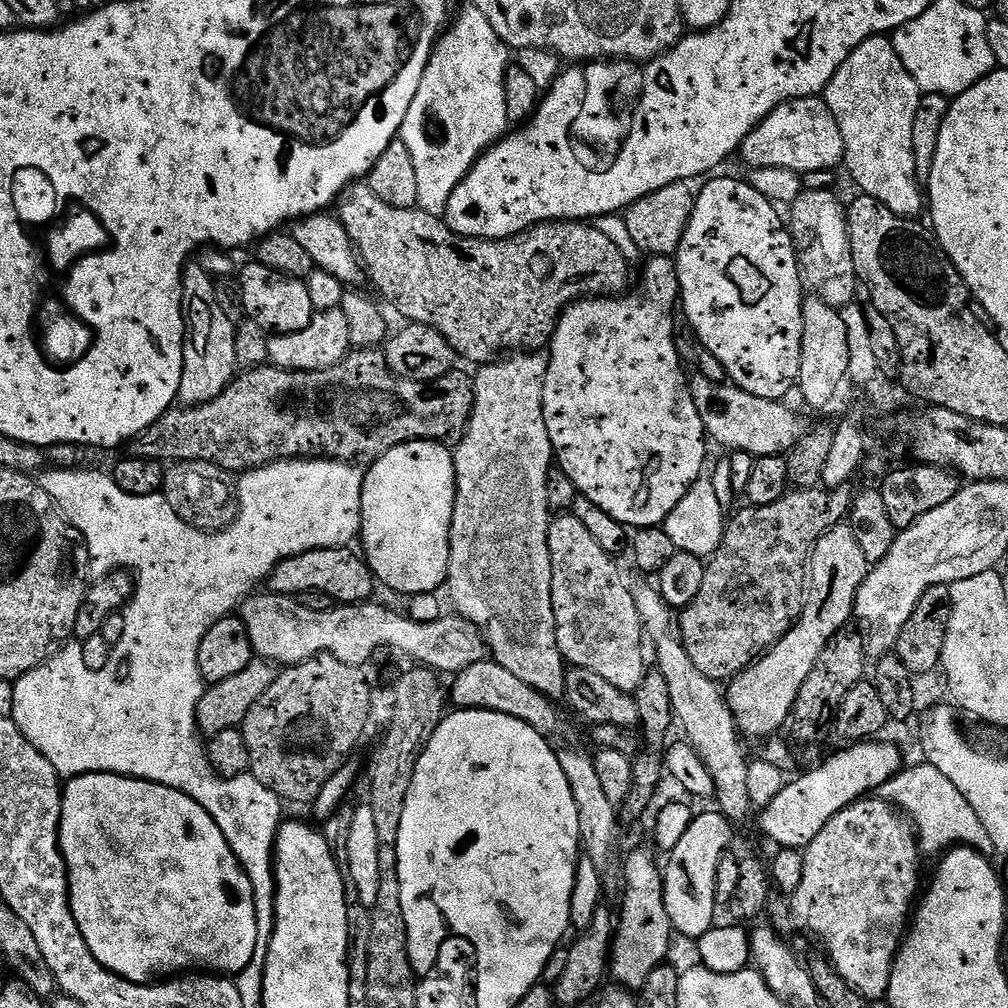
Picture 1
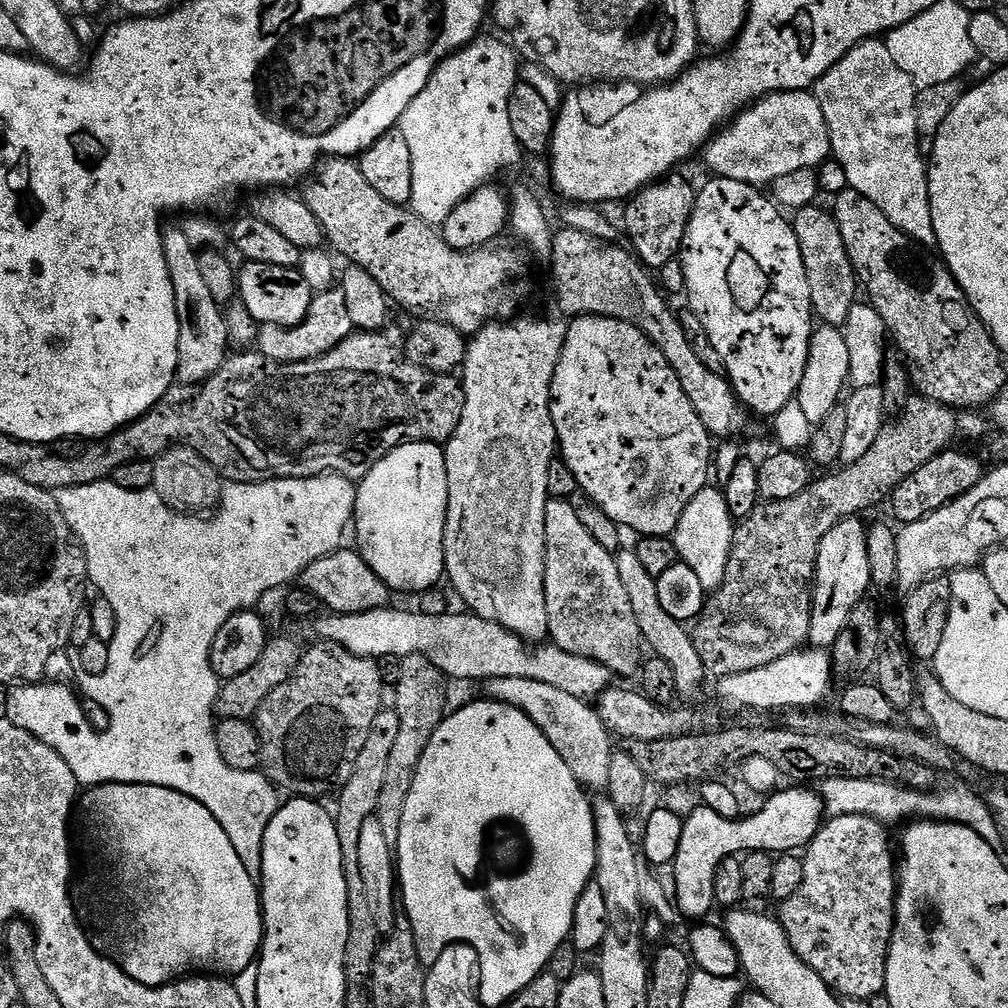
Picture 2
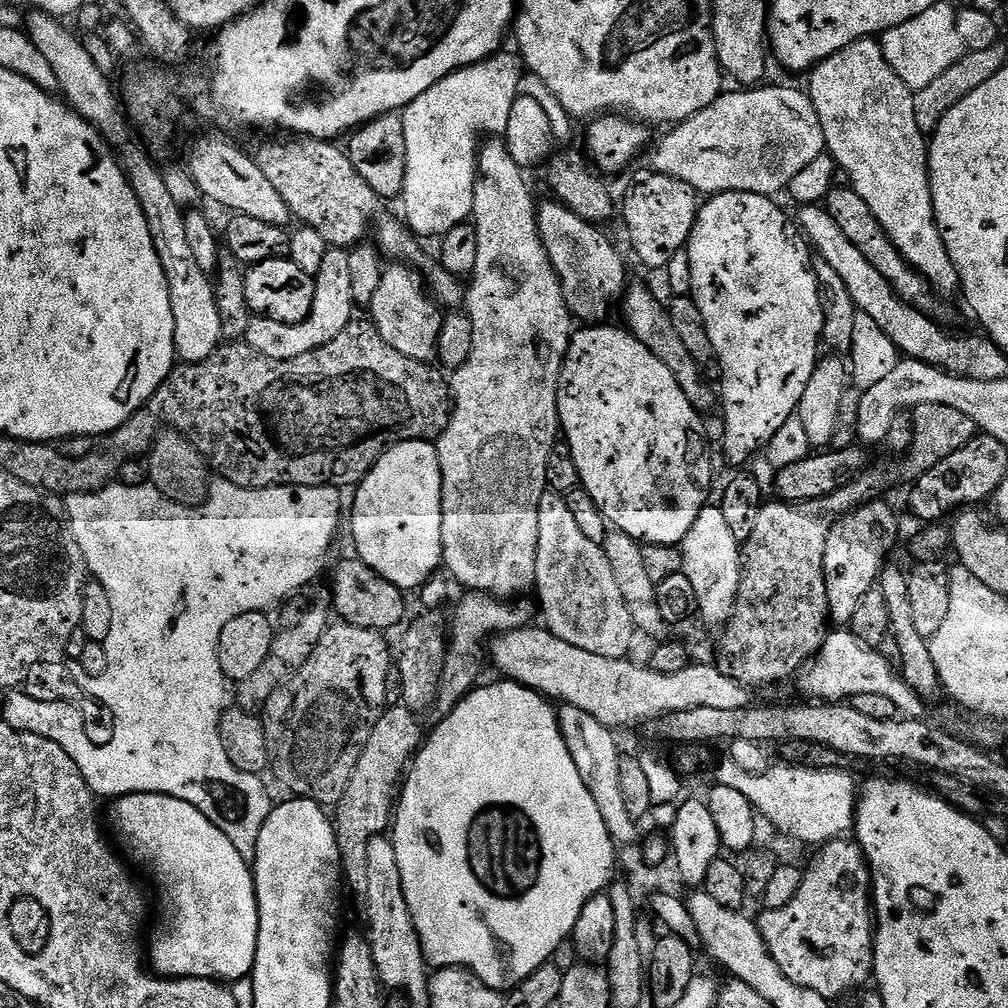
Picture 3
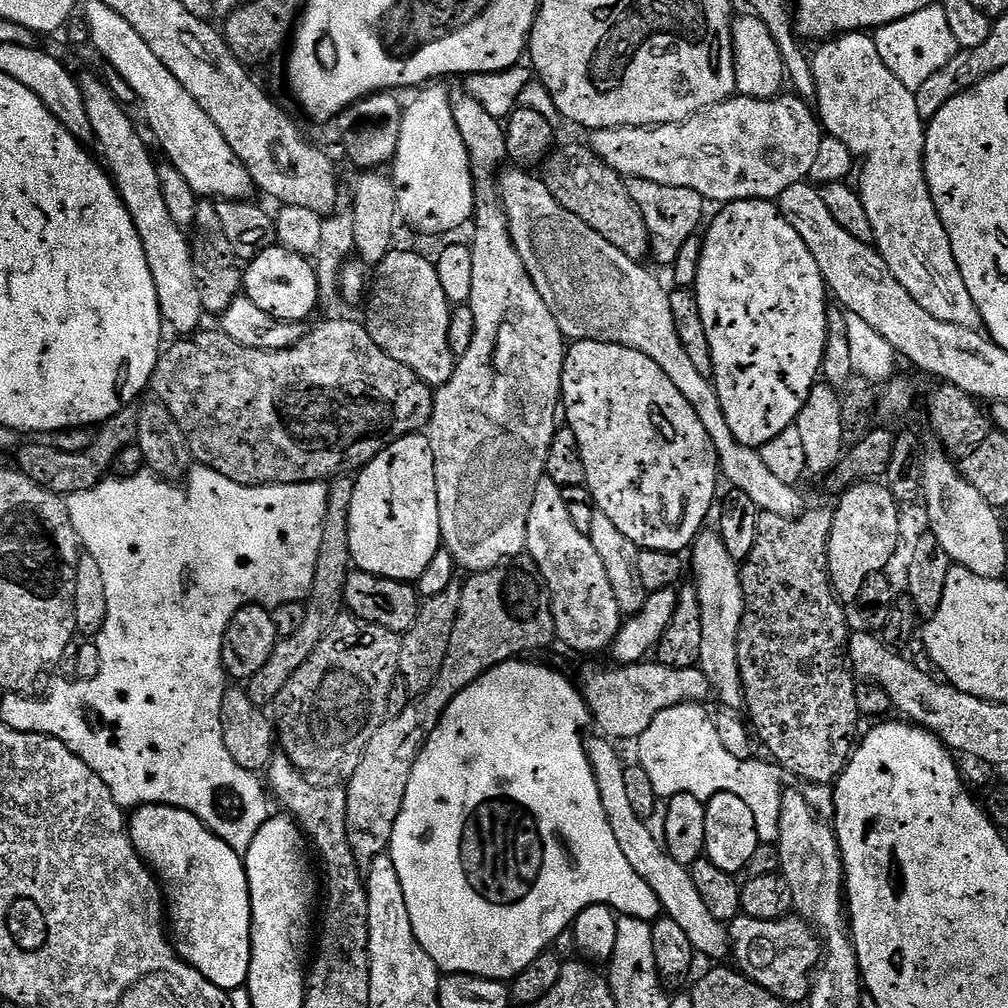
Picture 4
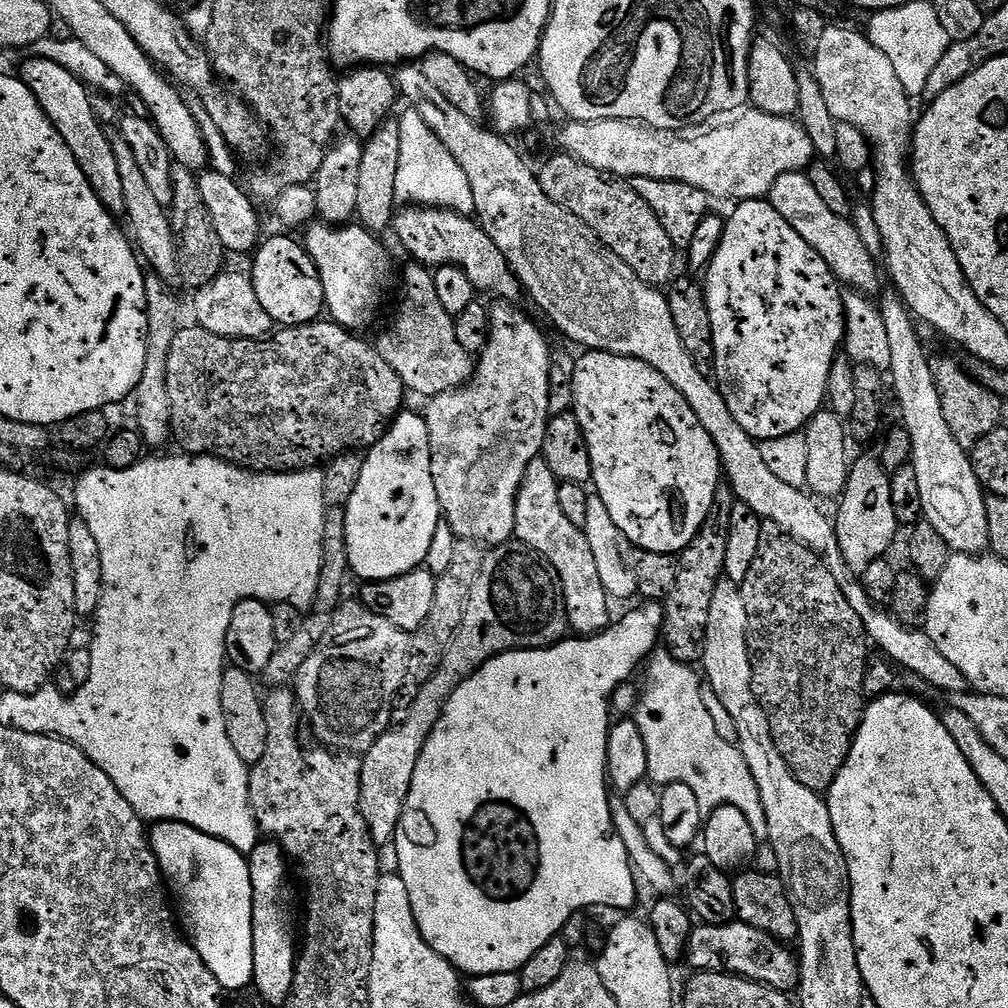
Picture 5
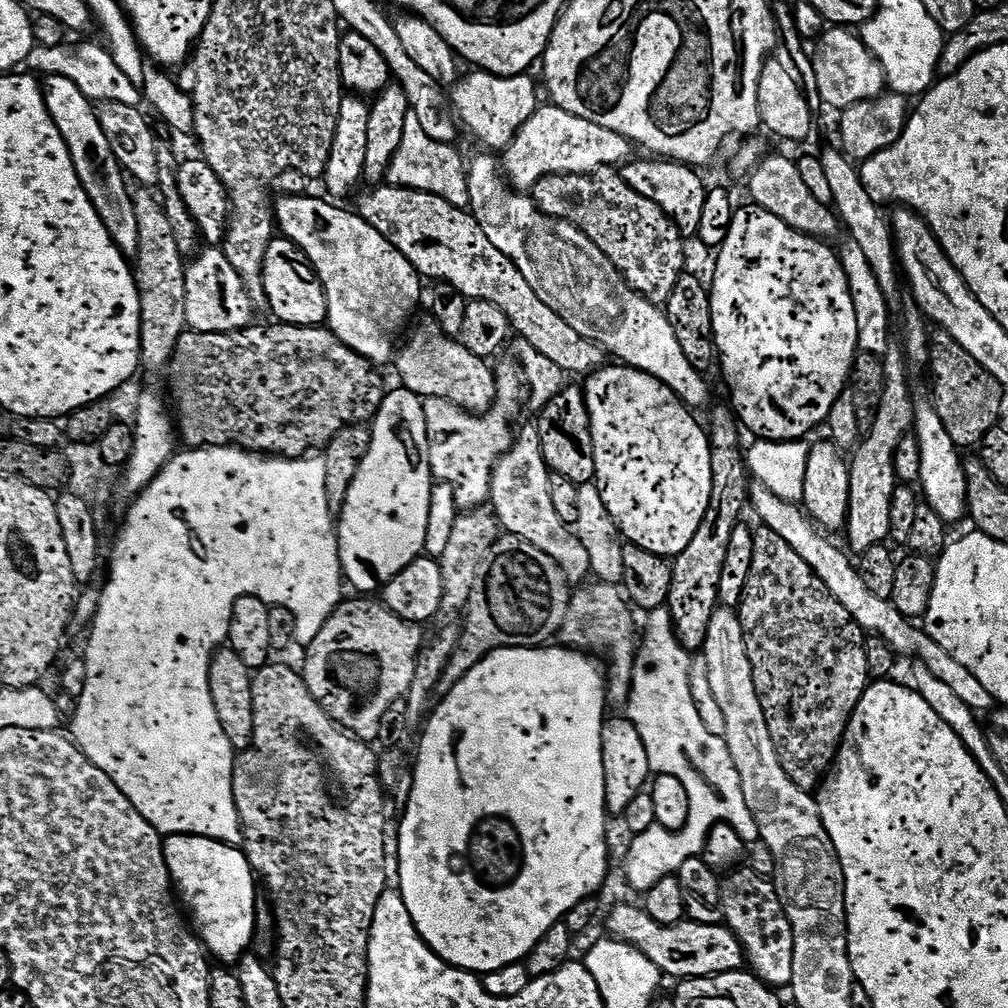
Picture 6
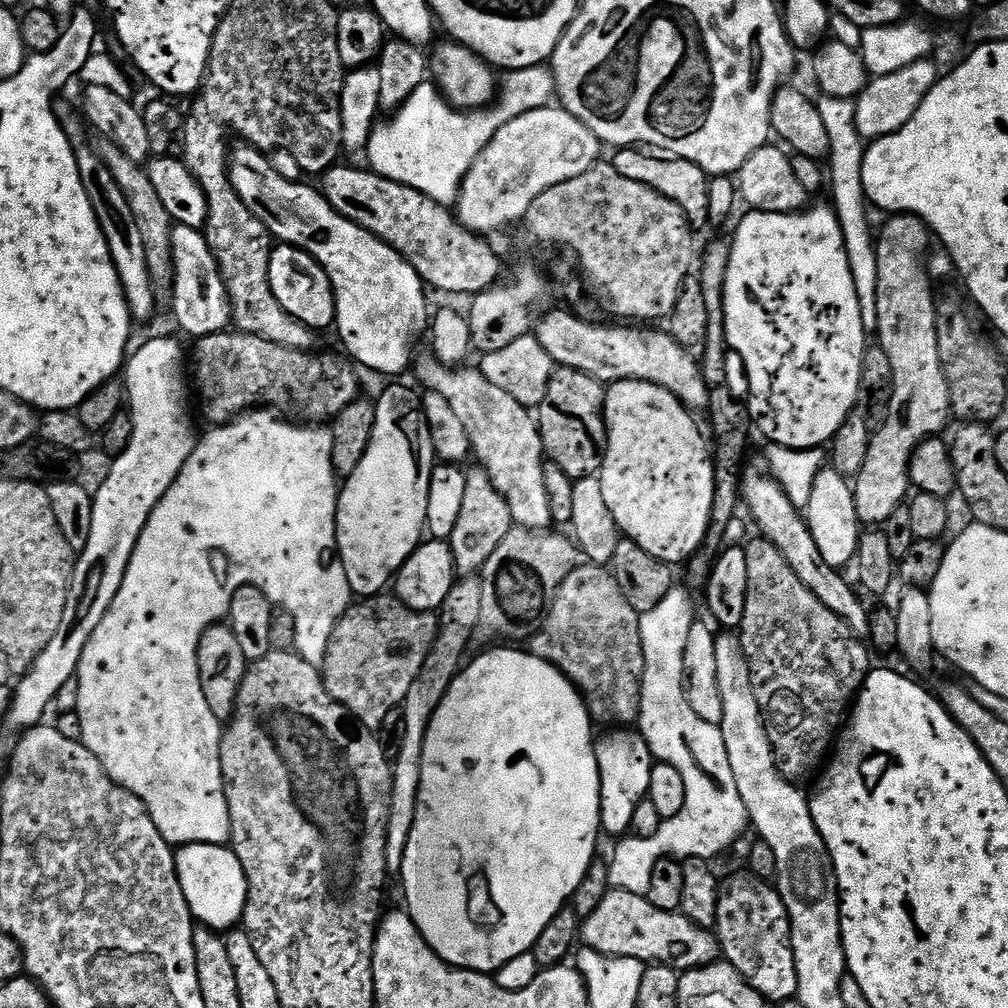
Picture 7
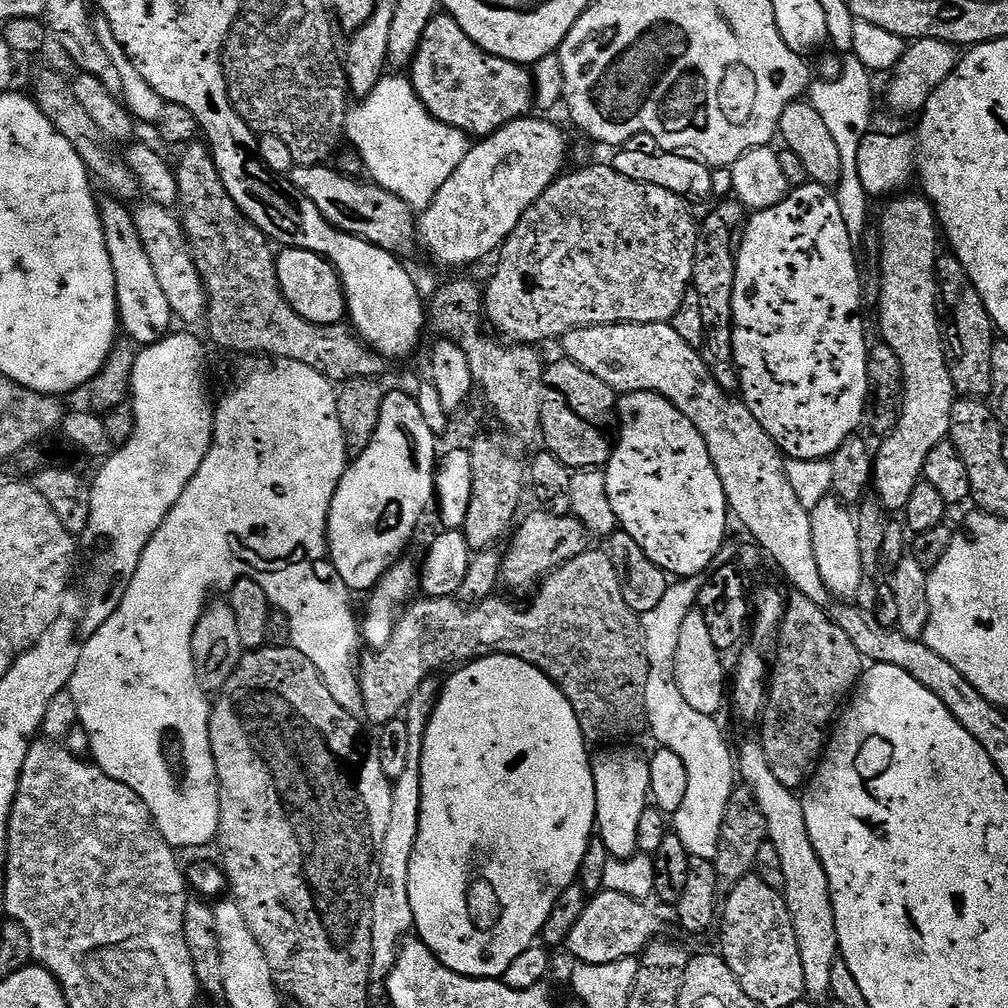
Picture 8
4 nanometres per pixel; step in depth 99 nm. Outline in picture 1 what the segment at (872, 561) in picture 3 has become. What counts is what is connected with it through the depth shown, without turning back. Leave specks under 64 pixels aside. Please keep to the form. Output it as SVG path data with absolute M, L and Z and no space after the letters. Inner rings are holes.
M847 523L837 524L814 546L808 562L804 609L796 624L770 651L747 670L733 676L727 685L728 705L737 729L745 737L772 738L783 724L785 727L789 723L798 690L802 690L802 682L810 678L818 654L826 650L837 632L849 627L856 611L856 595L868 576L869 567L866 554L862 554Z

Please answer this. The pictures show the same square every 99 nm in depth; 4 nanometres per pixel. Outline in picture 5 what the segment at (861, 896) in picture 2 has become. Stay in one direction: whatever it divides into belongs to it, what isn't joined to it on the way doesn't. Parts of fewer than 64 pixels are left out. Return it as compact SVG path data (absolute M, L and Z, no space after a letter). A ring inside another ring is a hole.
M733 922L696 926L688 938L686 961L696 972L726 972L730 976L743 976L755 984L774 988L778 992L791 993L800 982L800 966L787 943L770 936L749 924Z

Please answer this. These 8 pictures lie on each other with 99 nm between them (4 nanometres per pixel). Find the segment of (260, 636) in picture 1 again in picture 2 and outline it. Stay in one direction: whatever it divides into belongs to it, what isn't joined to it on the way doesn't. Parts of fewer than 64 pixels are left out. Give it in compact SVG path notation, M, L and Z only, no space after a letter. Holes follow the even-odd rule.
M389 606L362 614L324 614L315 621L316 632L321 641L342 646L355 656L425 656L449 681L534 678L534 682L547 682L566 694L574 694L574 698L587 701L605 692L613 683L614 673L590 658L566 654L566 650L551 642L529 646L510 630L498 626L498 622L471 614L455 616L454 612L449 610L441 616L431 616L419 610L403 612Z

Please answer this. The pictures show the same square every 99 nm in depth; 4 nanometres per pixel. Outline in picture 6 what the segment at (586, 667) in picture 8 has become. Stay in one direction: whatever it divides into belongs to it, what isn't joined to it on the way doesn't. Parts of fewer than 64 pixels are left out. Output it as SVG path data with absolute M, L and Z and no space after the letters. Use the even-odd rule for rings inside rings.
M588 582L571 593L566 618L558 633L559 643L563 647L575 648L578 652L586 652L606 661L608 703L612 706L627 705L632 689L638 647L638 620L636 624L631 611L633 609L625 593L617 585ZM356 598L360 600L345 599L334 610L332 617L326 622L326 626L322 626L322 630L318 630L318 638L314 638L314 642L307 645L304 656L304 668L302 667L302 675L306 686L310 690L310 694L314 694L314 702L318 702L322 706L322 710L326 710L326 714L330 714L330 718L335 720L341 728L349 731L352 735L357 736L359 740L365 742L379 741L379 726L382 723L382 716L389 710L390 704L398 699L407 697L410 690L410 682L414 682L414 666L416 659L420 653L422 645L425 643L426 636L423 636L421 625L407 624L402 618L398 618L392 613L387 606L376 598Z

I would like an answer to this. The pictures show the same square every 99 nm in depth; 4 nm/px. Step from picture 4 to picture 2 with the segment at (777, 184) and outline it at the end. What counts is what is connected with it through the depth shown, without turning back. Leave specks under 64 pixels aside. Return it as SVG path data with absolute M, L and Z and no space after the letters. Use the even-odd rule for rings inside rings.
M811 91L774 92L745 108L713 136L704 145L703 156L713 177L771 186L785 174L794 174L794 170L819 169L820 163L832 156L832 143L822 106Z

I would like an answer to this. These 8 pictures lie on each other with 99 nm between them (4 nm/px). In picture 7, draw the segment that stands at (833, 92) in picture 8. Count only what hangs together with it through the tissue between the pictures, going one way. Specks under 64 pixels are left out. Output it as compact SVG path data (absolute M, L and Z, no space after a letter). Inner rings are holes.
M821 95L815 101L818 115L822 117L822 126L826 126L826 138L830 138L830 146L828 147L828 154L826 157L826 176L830 181L830 188L832 184L832 200L830 200L831 207L836 210L836 217L842 226L842 238L846 242L846 258L850 258L850 274L854 274L854 290L858 290L858 306L862 310L862 322L864 323L865 333L875 333L878 326L878 258L876 257L876 245L874 243L874 224L868 221L868 212L870 213L870 205L864 195L864 187L862 186L862 162L864 161L864 149L866 141L864 141L858 134L858 122L856 121L856 102L855 99L847 100L846 98L834 98L833 96Z

